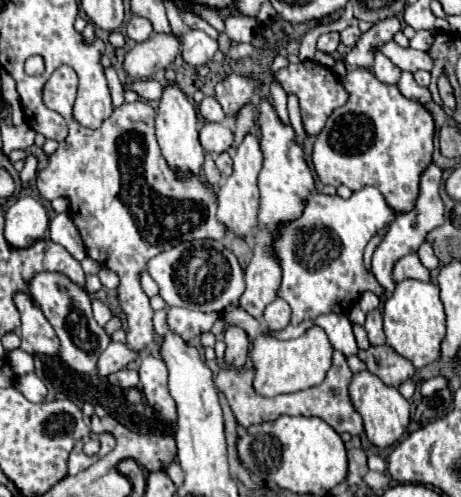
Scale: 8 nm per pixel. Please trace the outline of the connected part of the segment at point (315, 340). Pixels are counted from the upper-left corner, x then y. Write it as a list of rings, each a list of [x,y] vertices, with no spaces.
[[[238,307],[224,313],[224,319],[228,319],[228,323],[236,323],[236,325],[244,327],[252,339],[252,353],[250,353],[252,367],[254,367],[254,383],[252,385],[258,395],[274,397],[280,393],[294,393],[294,391],[302,391],[302,389],[314,387],[324,381],[328,367],[332,363],[334,349],[328,343],[328,337],[324,335],[324,331],[320,331],[320,327],[308,329],[298,339],[278,341],[272,335],[268,335],[266,331],[262,331],[258,321],[252,315],[248,315],[246,311],[242,311]]]

